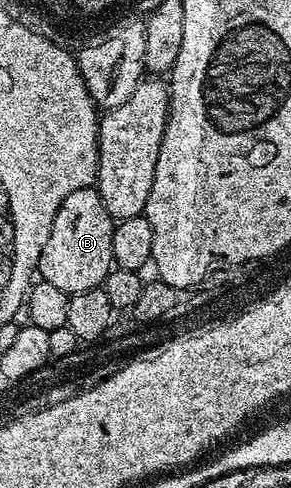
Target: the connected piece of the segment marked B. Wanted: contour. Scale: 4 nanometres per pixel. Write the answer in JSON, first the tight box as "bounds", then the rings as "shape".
{"bounds":[36,187,114,296],"shape":[[[83,187],[70,193],[70,197],[62,201],[58,213],[54,213],[54,221],[50,225],[50,237],[46,237],[46,245],[42,245],[40,260],[36,262],[39,278],[45,283],[55,285],[57,289],[62,289],[68,296],[101,286],[108,272],[114,267],[112,261],[113,226],[114,220],[100,200],[99,191],[92,187]]]}

